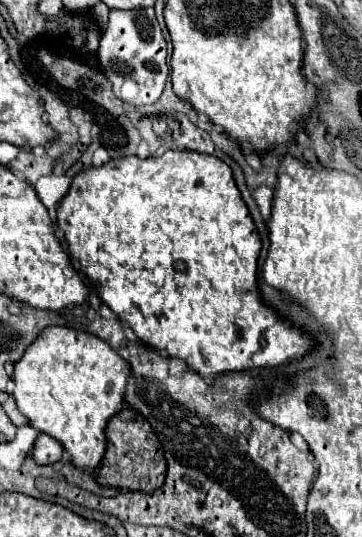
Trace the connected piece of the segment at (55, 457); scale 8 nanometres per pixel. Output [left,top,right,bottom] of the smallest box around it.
[33,433,63,465]

